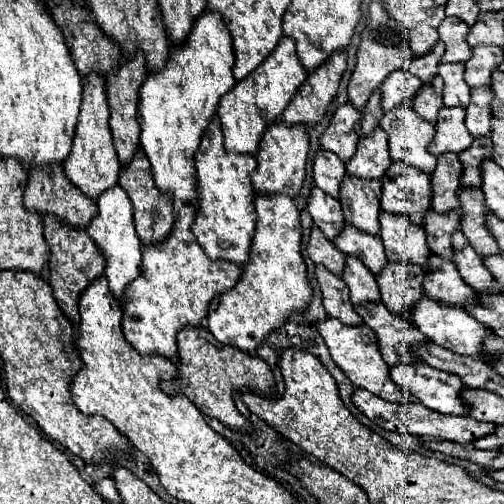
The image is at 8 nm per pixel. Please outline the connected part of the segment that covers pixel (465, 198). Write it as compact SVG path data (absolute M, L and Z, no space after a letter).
M464 187L464 189L460 189L460 201L464 203L464 207L462 207L462 223L464 223L462 233L466 235L466 239L474 247L474 251L482 257L500 255L502 251L486 225L490 209L486 207L484 193L480 189Z

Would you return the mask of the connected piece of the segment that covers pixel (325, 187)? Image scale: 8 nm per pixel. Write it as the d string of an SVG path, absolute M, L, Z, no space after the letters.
M320 149L316 153L312 173L314 173L314 183L324 193L328 193L328 195L332 195L336 199L340 197L340 183L342 183L344 175L346 175L346 167L338 159L338 155L332 155L332 153Z

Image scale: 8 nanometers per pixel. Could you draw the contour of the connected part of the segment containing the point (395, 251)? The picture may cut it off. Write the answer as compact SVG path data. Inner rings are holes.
M384 211L380 213L380 227L380 237L390 261L406 261L424 271L430 269L432 253L426 245L426 231L422 227L412 227L408 219L400 219L400 215L384 215Z

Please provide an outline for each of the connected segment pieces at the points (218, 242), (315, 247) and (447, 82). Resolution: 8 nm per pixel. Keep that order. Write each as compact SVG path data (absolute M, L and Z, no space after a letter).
M214 117L200 141L194 165L198 171L198 215L192 231L210 259L224 259L244 267L250 261L250 247L256 229L256 193L250 183L250 175L256 171L256 157L224 151L220 121Z
M316 225L312 227L308 255L316 265L324 265L330 273L334 273L336 277L342 277L344 265L346 265L346 255L340 249L336 249L336 245L332 241L328 241Z
M440 65L440 77L444 79L444 107L466 109L470 103L470 87L464 83L464 65Z

